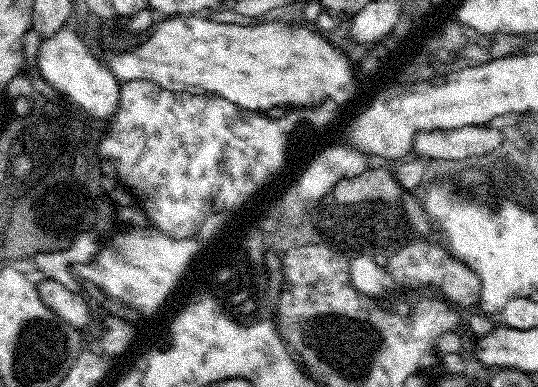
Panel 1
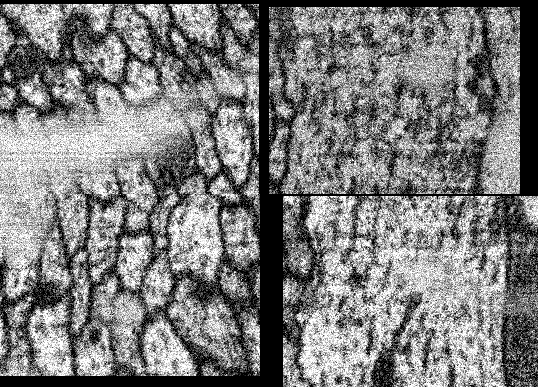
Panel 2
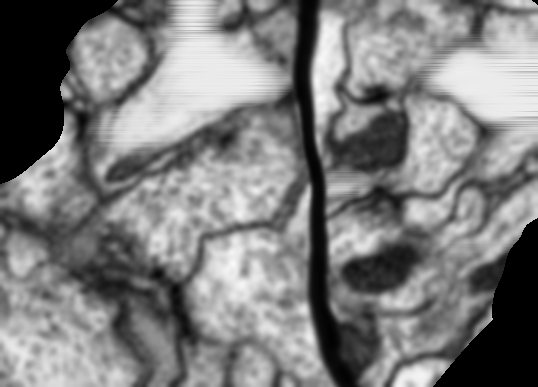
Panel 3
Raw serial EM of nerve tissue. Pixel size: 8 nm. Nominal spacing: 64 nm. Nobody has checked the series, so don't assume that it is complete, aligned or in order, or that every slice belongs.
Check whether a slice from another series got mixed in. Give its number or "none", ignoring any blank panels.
2

